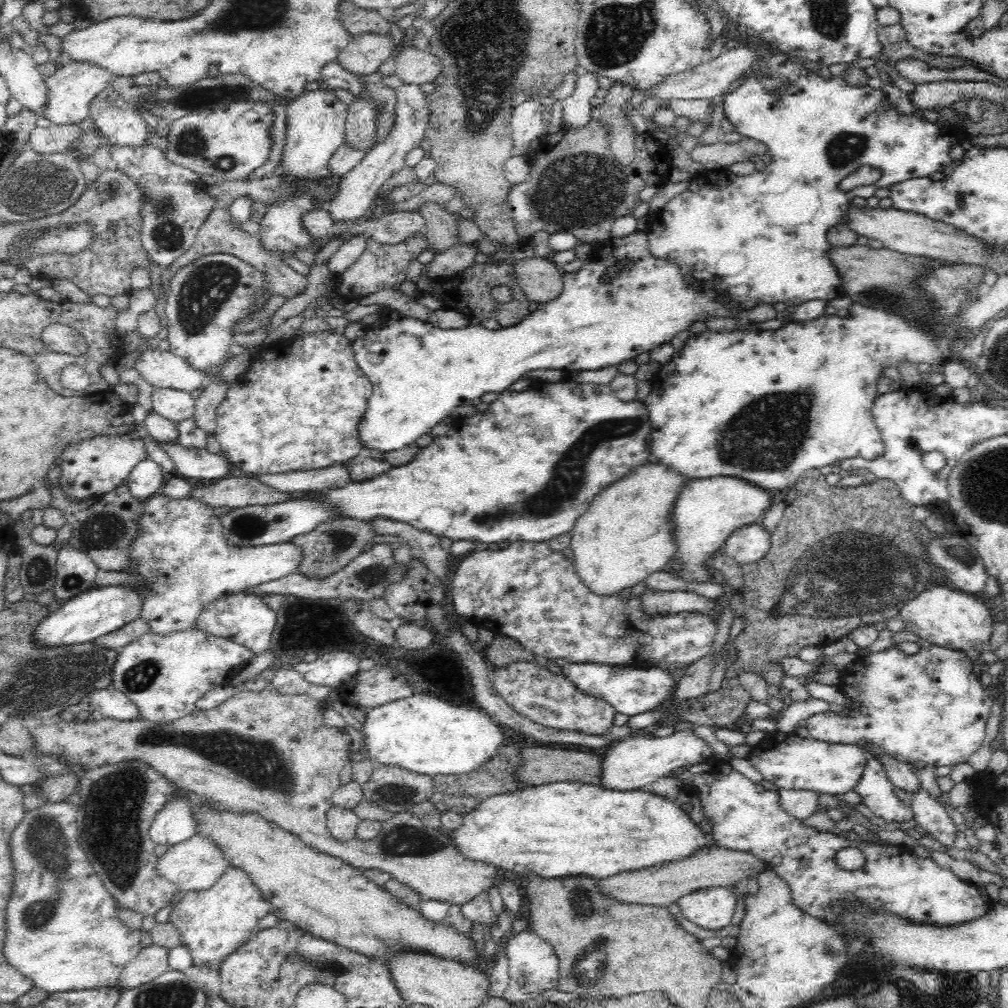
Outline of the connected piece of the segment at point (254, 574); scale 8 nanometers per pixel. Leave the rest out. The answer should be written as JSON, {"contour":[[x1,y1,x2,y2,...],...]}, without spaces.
{"contour":[[160,491,142,504,136,536,128,550,130,566,122,571,140,575,144,580,142,588,136,584,128,587,142,599,138,619,148,623,150,633,166,636,197,628,195,624,204,605,278,580,292,573,302,560,300,549,292,543,236,546,226,540,216,510,190,494,174,500]]}

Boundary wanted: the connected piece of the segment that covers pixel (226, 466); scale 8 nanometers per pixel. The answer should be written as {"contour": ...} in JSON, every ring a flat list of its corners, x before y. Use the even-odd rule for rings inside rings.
{"contour":[[155,441,169,455,174,470,180,477,196,478,202,482,214,482,217,479,238,474,237,470,220,453,210,453,205,449,188,449,177,443]]}

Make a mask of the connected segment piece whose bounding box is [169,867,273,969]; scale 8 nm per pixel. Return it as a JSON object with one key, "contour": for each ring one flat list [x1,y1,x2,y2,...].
{"contour":[[230,867,209,890,192,890,184,893,170,914,169,922,180,931,181,944,190,950,193,964,207,964,218,969,228,954,249,940,249,936,258,927,260,920,273,912,272,905,264,900,260,889,252,883,252,879,240,868]]}

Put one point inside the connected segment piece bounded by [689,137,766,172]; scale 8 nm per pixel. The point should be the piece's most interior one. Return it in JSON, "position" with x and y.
{"position":[719,156]}

